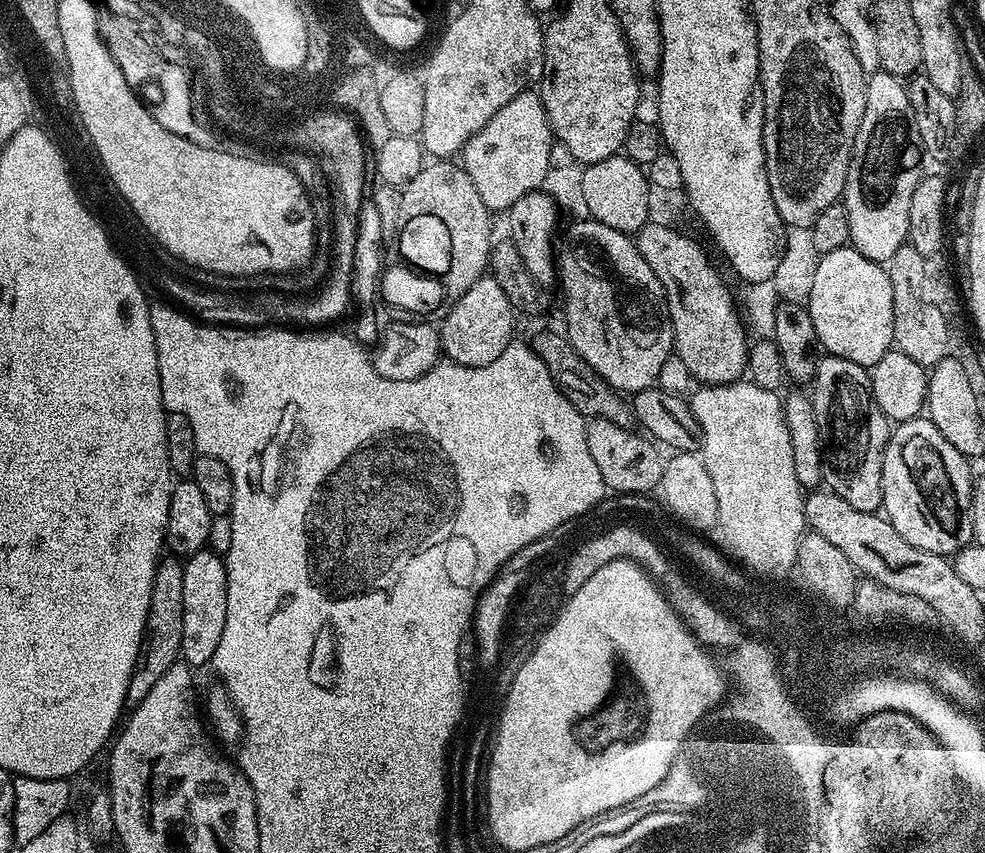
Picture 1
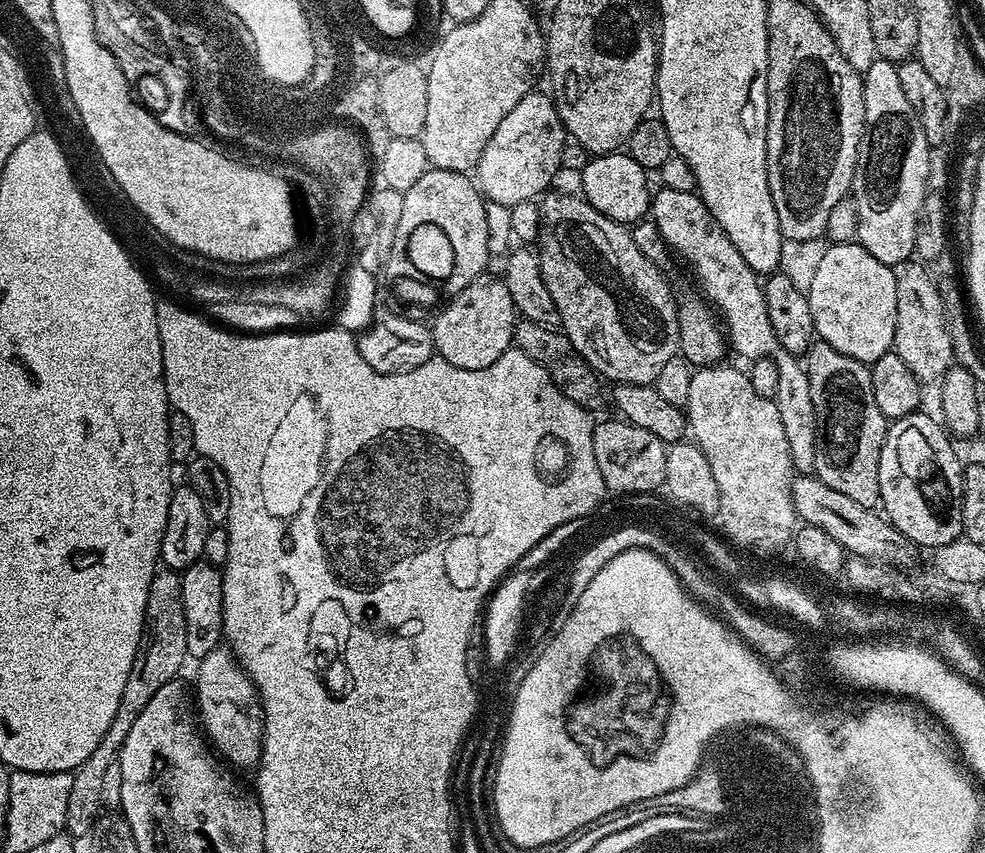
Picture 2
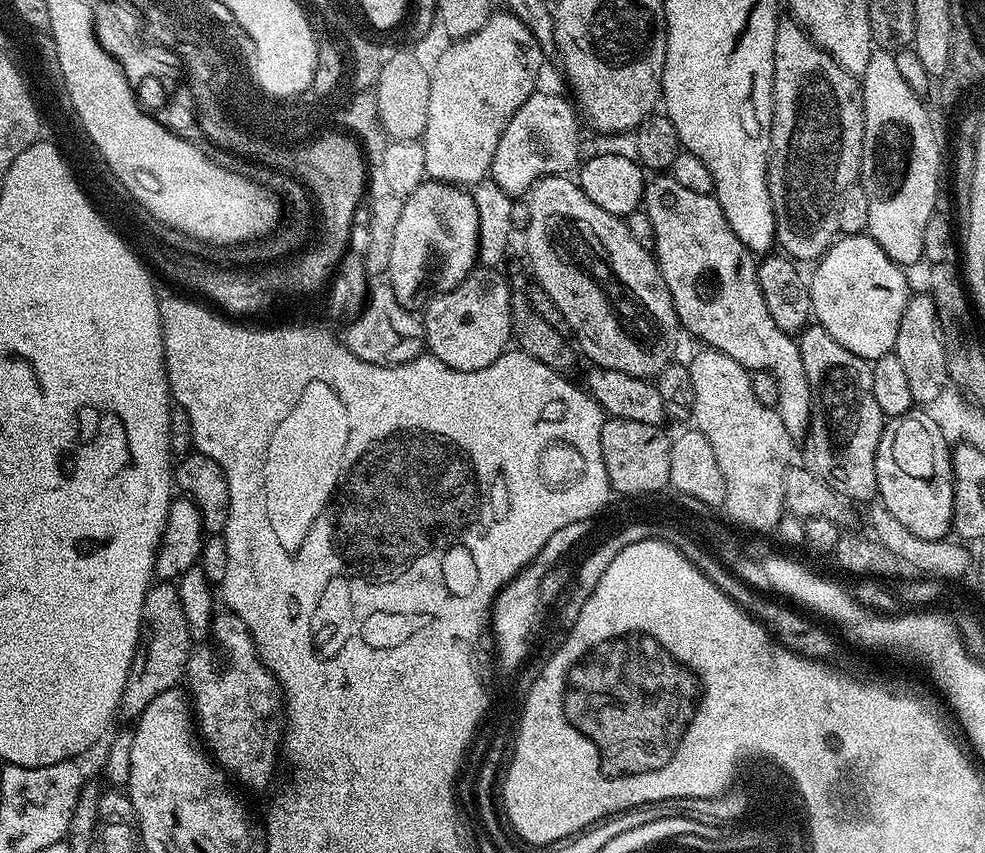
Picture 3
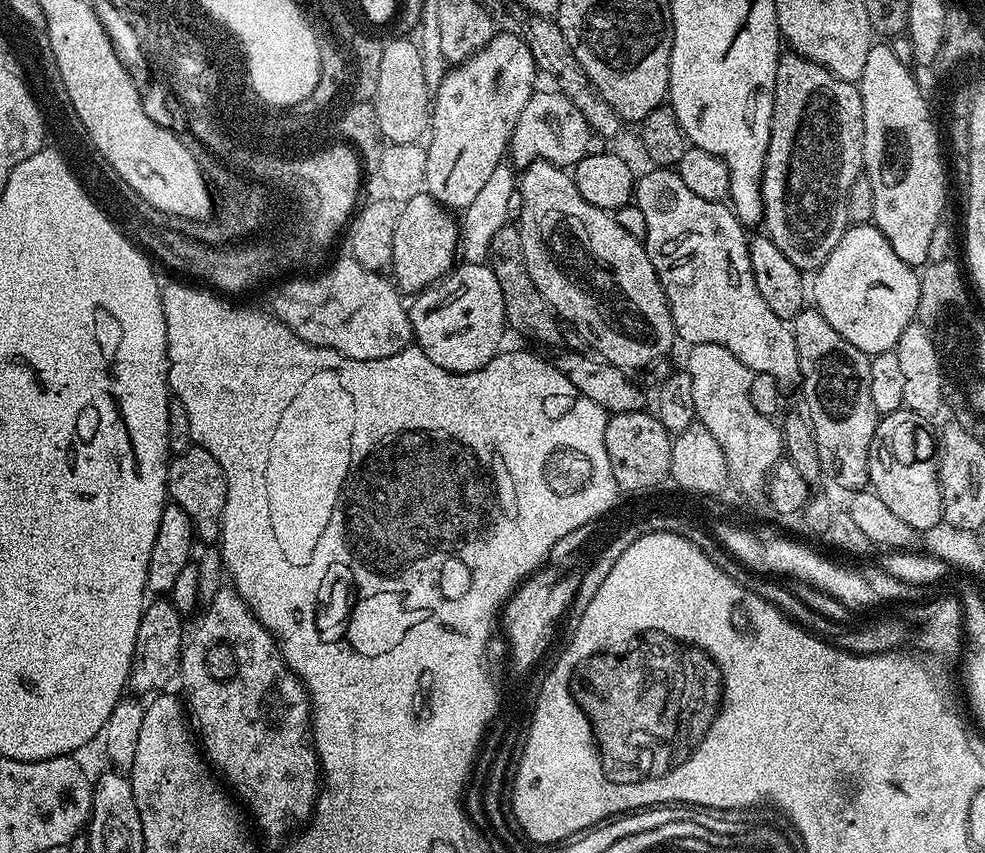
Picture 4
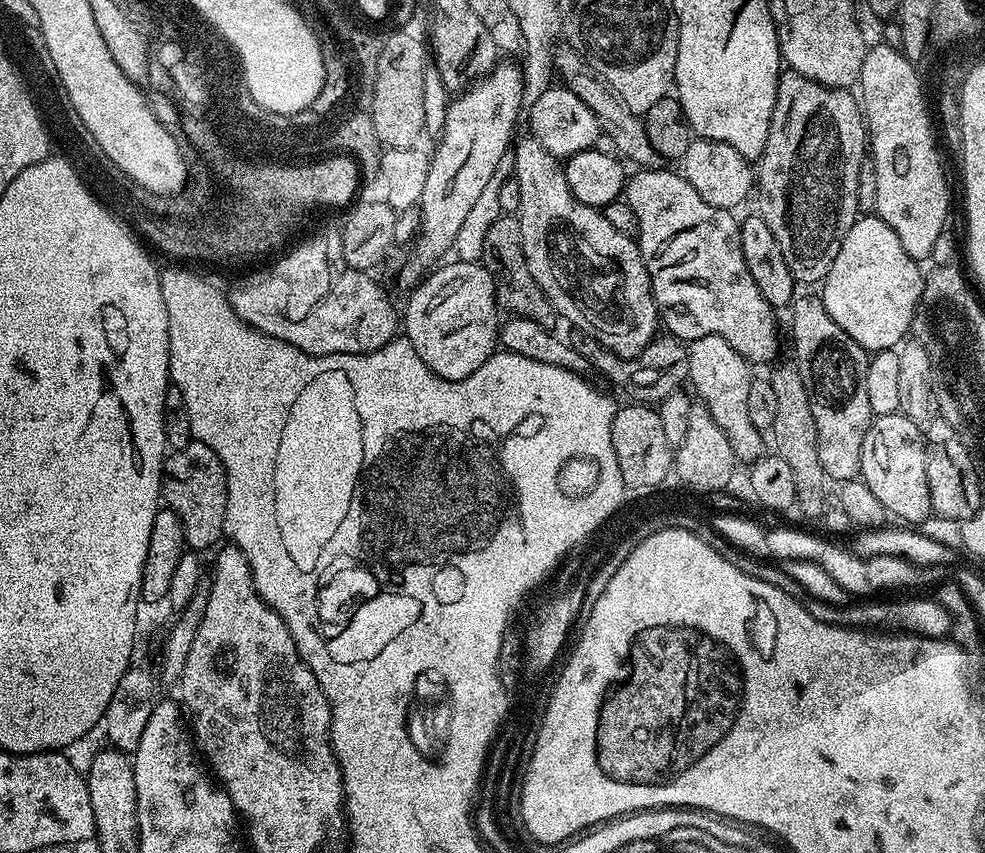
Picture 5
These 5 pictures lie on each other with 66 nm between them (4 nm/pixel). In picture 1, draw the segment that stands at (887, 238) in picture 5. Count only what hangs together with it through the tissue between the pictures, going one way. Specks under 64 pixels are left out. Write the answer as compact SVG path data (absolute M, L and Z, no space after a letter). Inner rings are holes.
M845 246L821 255L813 274L806 307L814 322L819 347L827 355L846 358L846 362L858 362L858 366L872 369L882 354L894 348L894 290L890 290L888 269L875 264L856 248Z

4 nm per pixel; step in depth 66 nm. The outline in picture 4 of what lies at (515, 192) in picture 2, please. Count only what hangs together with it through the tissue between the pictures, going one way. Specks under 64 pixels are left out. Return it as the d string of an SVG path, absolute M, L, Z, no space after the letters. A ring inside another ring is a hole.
M555 90L540 91L533 91L530 102L526 102L514 126L510 160L520 170L533 164L535 160L548 160L551 164L561 166L575 166L583 156L589 155L588 143L594 140L594 133L586 118L582 118L582 113L574 107L569 98Z

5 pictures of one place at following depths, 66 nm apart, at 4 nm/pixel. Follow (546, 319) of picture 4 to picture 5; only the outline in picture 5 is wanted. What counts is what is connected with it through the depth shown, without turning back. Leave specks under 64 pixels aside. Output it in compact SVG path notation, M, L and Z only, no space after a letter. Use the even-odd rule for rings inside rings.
M502 214L486 232L482 263L488 269L494 282L494 294L497 305L505 308L505 313L521 316L530 322L538 322L544 328L553 327L554 313L552 304L542 294L538 282L530 274L530 266L526 266L526 254L522 250L522 226L515 215Z

